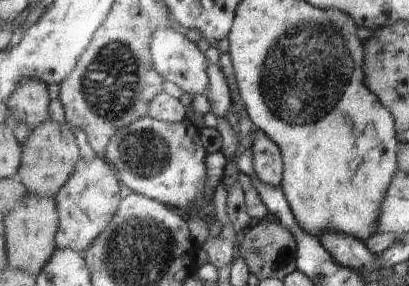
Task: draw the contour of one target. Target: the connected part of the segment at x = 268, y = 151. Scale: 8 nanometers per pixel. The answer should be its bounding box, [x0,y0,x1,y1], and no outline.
[253,130,285,186]

